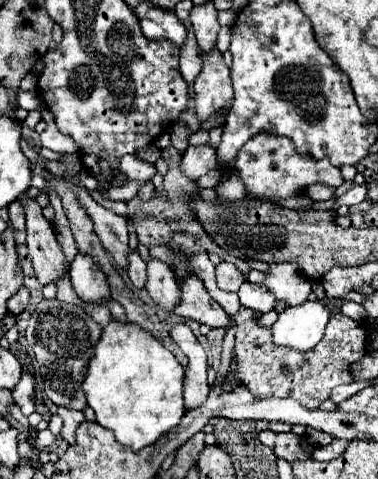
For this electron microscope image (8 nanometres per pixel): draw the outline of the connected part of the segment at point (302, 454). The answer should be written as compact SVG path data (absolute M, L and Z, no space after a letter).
M278 433L274 451L276 451L278 457L294 463L294 461L310 459L314 445L310 445L306 437L300 437L300 435L294 435L294 433Z

